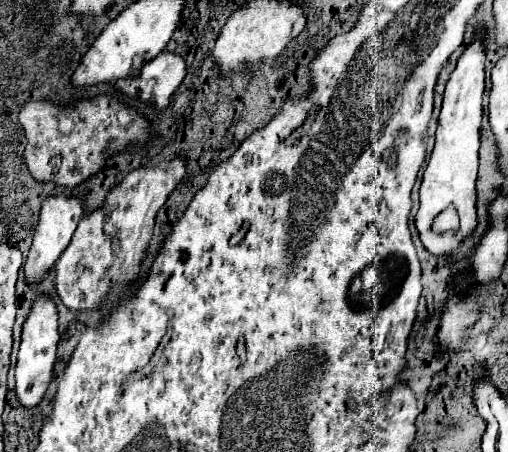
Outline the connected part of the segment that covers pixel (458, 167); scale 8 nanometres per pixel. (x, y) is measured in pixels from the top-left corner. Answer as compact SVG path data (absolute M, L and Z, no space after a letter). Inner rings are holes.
M476 36L474 44L470 44L462 58L456 64L456 70L452 72L442 112L438 120L436 130L436 144L430 154L428 166L424 170L422 186L420 186L420 208L416 214L416 230L420 234L422 246L432 256L452 256L456 258L458 248L462 242L472 236L472 232L478 226L478 214L476 214L476 172L478 172L478 148L480 148L480 120L482 120L482 92L484 92L484 50L482 40ZM444 208L456 208L458 214L458 228L448 232L432 232L432 220L438 212Z

